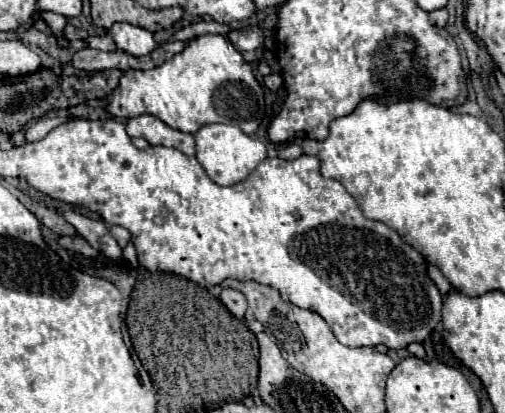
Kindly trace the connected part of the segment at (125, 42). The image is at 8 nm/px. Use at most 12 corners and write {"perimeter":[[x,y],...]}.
{"perimeter":[[115,23],[109,33],[121,51],[135,57],[157,47],[151,31]]}

